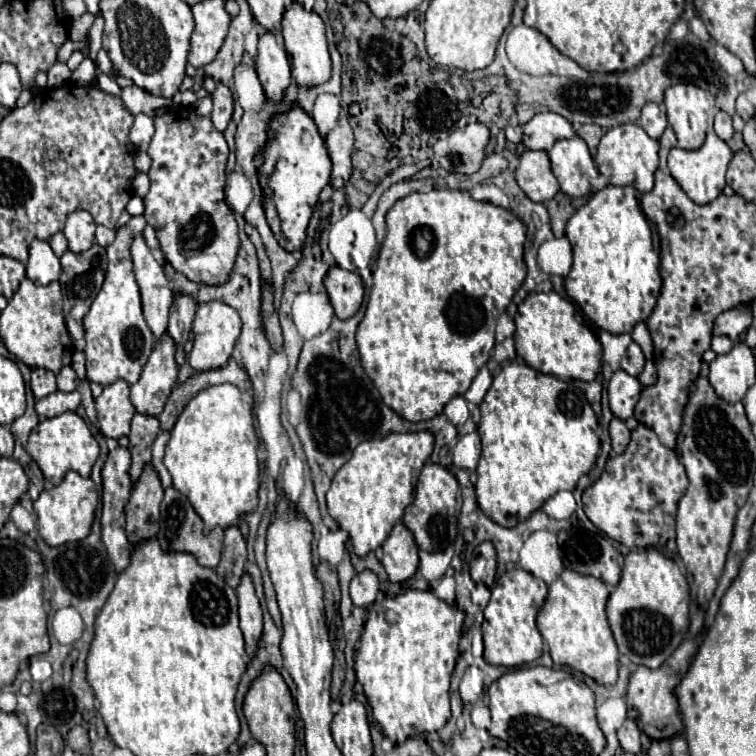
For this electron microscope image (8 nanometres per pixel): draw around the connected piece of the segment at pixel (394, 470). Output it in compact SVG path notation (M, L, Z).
M430 431L390 433L384 439L360 443L356 447L352 459L334 475L332 487L326 493L328 513L338 523L338 527L348 533L352 547L354 547L354 553L358 557L366 557L370 551L376 551L378 547L382 547L382 543L388 539L392 527L402 519L404 509L414 499L414 485L418 481L418 475L420 475L424 463L430 459L432 447L434 447L434 435Z

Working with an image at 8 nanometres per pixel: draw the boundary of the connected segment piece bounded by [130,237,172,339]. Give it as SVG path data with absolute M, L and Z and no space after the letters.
M136 237L132 243L134 273L142 293L142 309L148 327L154 337L162 337L168 327L168 309L172 307L170 281L164 275L162 265L154 259L152 251L144 243L144 237Z

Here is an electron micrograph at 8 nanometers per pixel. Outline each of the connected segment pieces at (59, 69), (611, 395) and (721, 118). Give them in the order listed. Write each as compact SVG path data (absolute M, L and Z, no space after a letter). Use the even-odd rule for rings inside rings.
M54 63L54 65L48 69L48 87L66 85L66 83L70 81L70 75L72 75L72 71L68 69L66 63Z
M618 369L608 383L608 401L612 413L622 421L632 417L636 401L640 399L640 391L642 391L640 381L628 375L626 371Z
M718 111L716 113L716 119L714 119L714 131L720 139L724 141L730 141L732 135L734 135L734 129L732 129L732 119L728 113L724 111Z

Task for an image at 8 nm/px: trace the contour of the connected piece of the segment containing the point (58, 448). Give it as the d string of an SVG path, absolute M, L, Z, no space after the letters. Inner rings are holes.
M72 411L52 419L42 419L38 427L30 433L26 449L32 455L32 459L38 463L40 471L44 473L44 479L50 481L52 485L58 485L68 471L76 471L82 477L90 477L92 465L96 463L100 451L86 421Z

